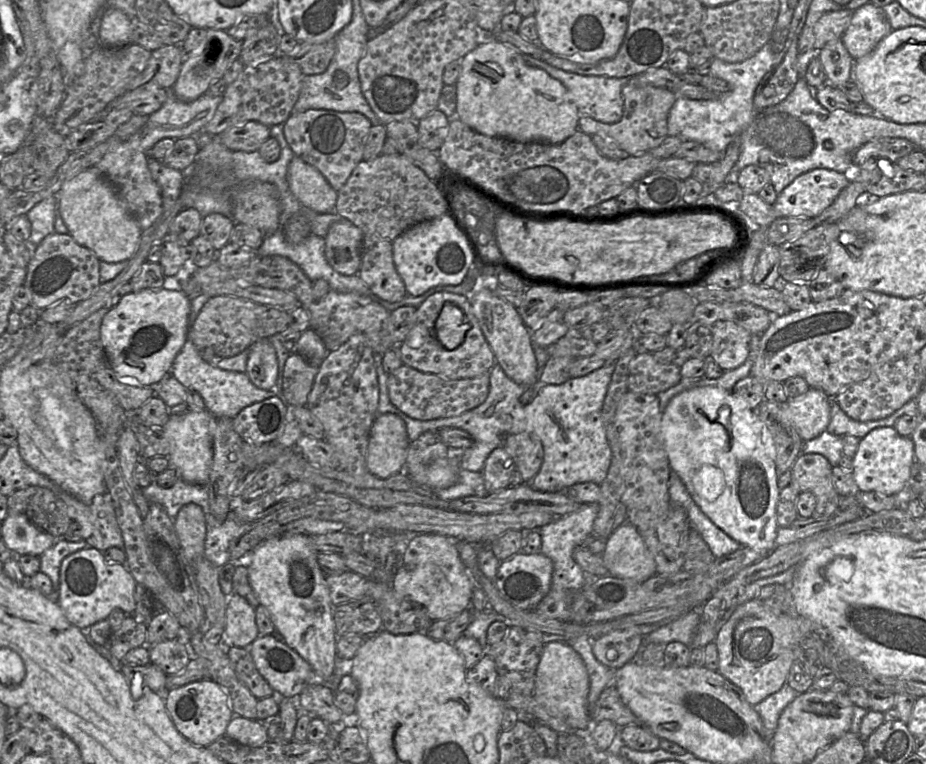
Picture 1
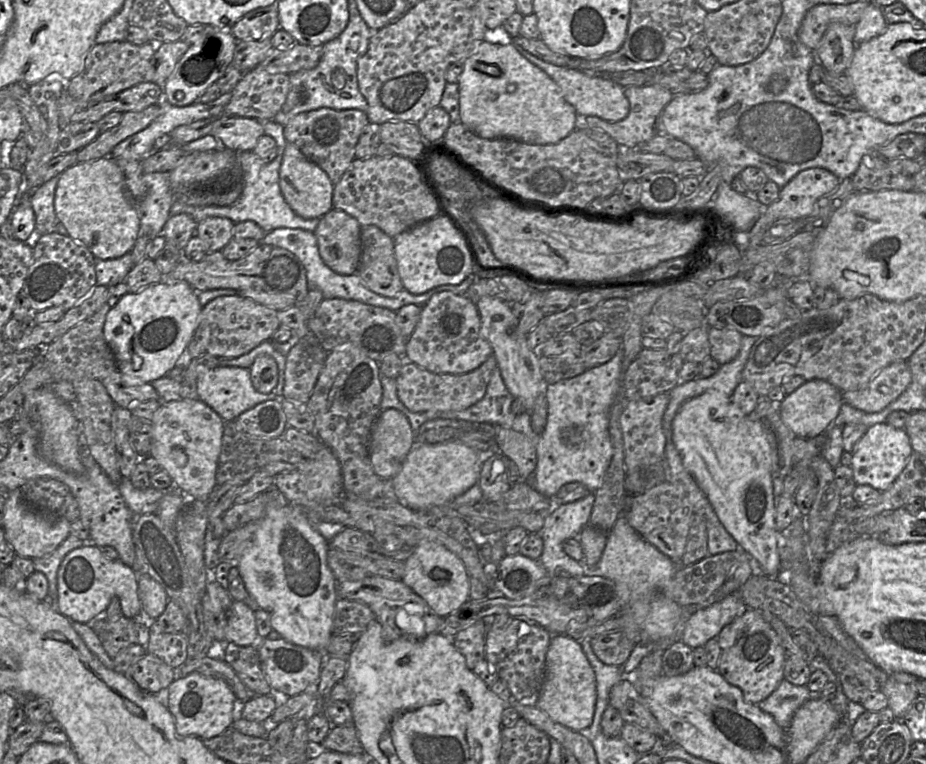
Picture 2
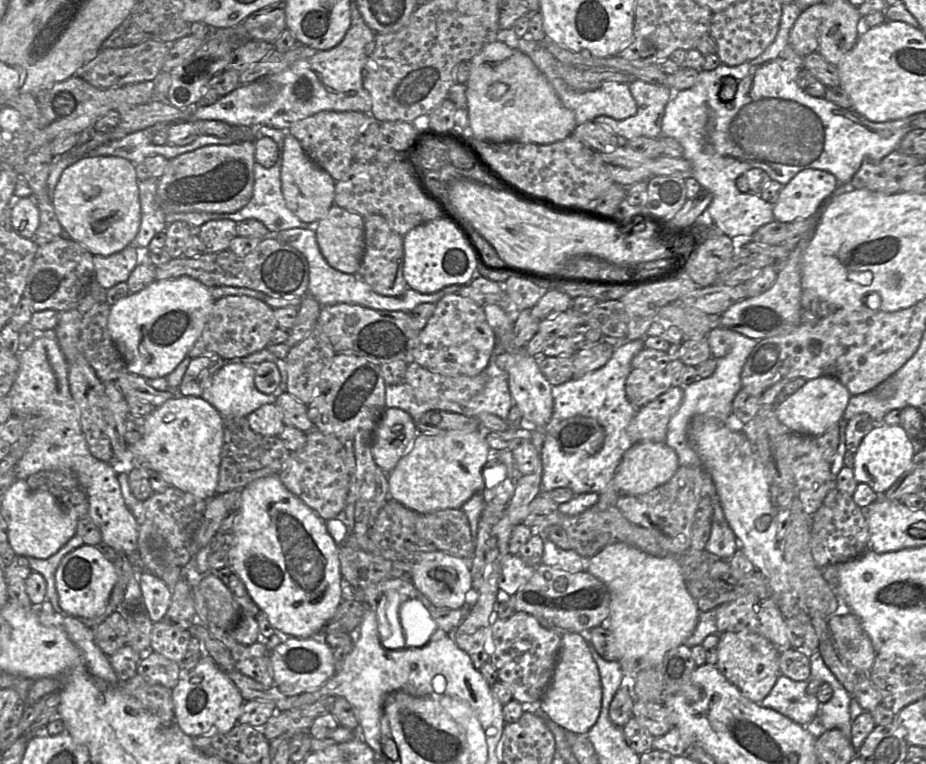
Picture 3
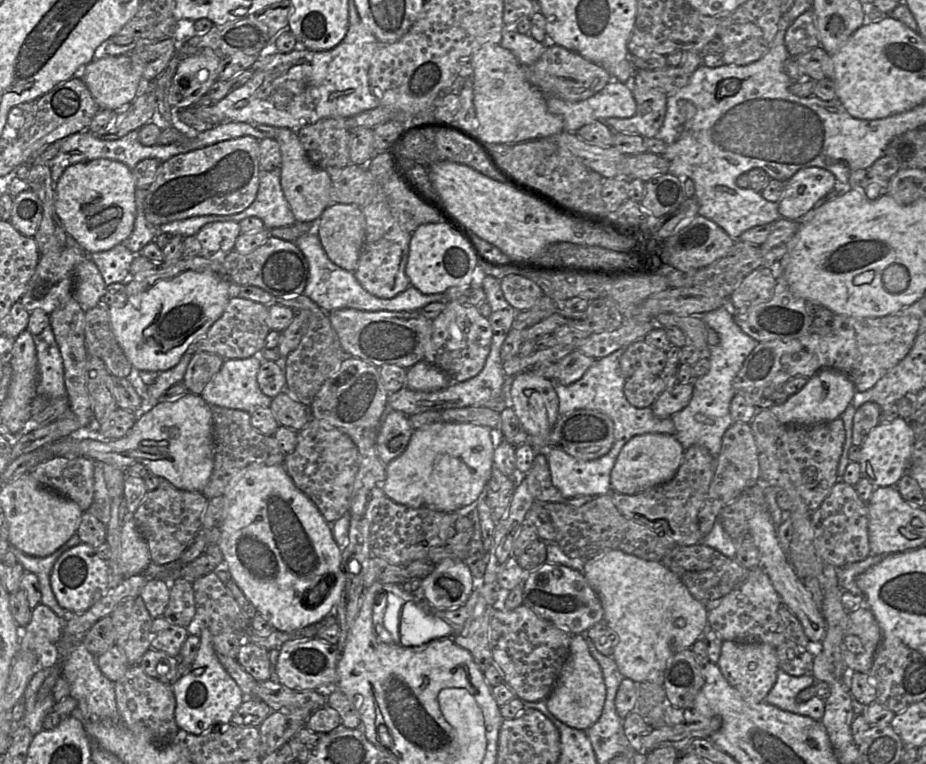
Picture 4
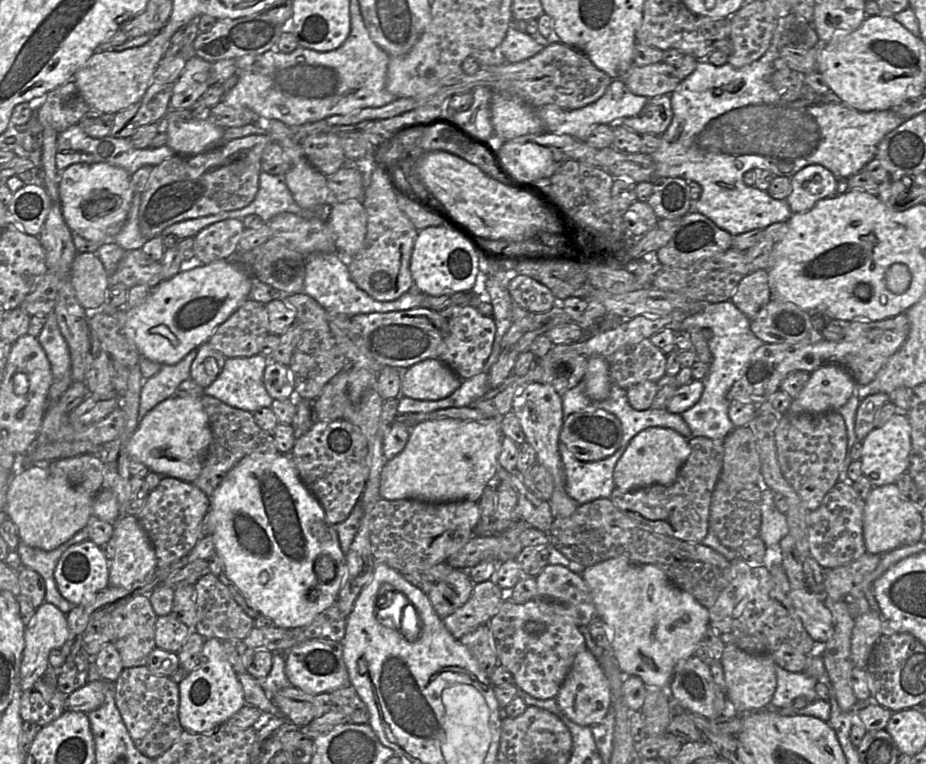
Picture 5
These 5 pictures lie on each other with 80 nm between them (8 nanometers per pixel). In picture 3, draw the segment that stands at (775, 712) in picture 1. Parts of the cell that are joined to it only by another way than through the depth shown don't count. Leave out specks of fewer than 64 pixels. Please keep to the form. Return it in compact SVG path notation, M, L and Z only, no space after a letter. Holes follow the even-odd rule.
M781 674L770 693L759 704L806 726L818 715L821 703L806 693L809 680L794 681Z

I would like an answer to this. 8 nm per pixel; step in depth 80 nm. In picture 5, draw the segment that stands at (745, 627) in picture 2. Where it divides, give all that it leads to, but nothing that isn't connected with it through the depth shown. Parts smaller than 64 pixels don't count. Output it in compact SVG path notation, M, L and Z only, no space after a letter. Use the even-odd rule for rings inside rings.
M725 644L724 651L721 658L721 663L724 671L724 678L726 682L726 696L732 708L740 713L748 713L770 705L771 699L776 689L776 671L775 661L769 654L749 654L733 644Z

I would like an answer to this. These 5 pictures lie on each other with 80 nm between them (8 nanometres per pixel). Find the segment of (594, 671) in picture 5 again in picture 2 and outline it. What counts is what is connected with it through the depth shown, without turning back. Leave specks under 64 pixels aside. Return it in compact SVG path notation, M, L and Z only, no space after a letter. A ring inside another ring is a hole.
M566 634L553 635L546 653L543 683L534 704L555 722L579 732L592 724L596 701L595 672L581 644Z

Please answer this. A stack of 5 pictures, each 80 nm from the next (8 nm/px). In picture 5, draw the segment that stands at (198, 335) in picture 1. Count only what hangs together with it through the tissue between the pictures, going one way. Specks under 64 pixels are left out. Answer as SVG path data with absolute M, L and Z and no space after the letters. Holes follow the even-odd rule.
M246 299L222 322L207 342L228 357L259 354L268 331L268 313L261 302Z

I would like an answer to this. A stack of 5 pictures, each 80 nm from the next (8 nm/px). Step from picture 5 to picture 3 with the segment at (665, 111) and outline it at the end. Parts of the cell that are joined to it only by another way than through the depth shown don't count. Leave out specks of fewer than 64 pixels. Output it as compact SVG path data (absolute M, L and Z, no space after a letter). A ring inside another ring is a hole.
M636 78L628 86L637 105L636 113L624 120L597 116L593 122L605 126L621 140L640 136L659 138L665 107L674 91L666 85L649 84Z

